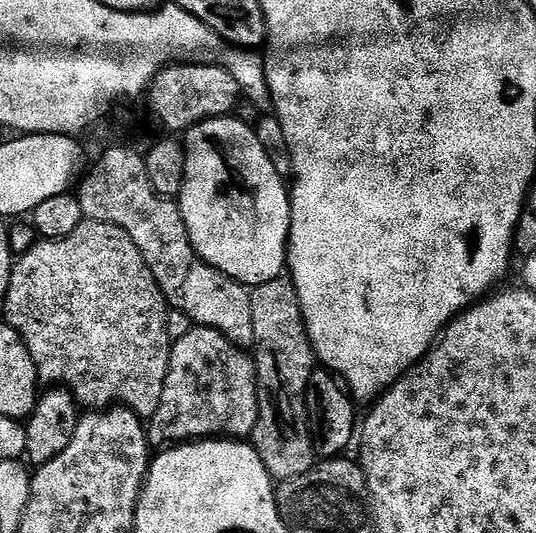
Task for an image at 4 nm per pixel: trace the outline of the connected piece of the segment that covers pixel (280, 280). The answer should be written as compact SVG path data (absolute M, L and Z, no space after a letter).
M280 276L254 287L251 290L251 307L255 337L253 357L259 385L259 415L249 442L254 446L257 456L261 456L261 464L265 464L269 476L276 483L281 483L297 476L305 476L305 472L315 469L317 465L315 445L311 443L311 433L307 427L307 385L317 369L317 359L307 335L307 325L297 300L295 285L291 283L290 277Z

